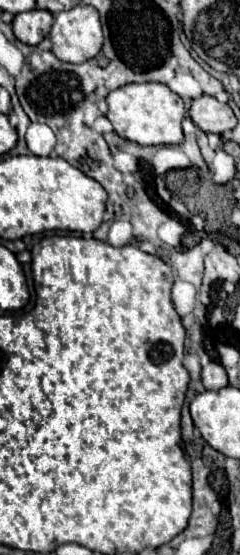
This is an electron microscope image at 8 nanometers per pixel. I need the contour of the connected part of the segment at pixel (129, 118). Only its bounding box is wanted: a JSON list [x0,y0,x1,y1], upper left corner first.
[107,82,185,146]

